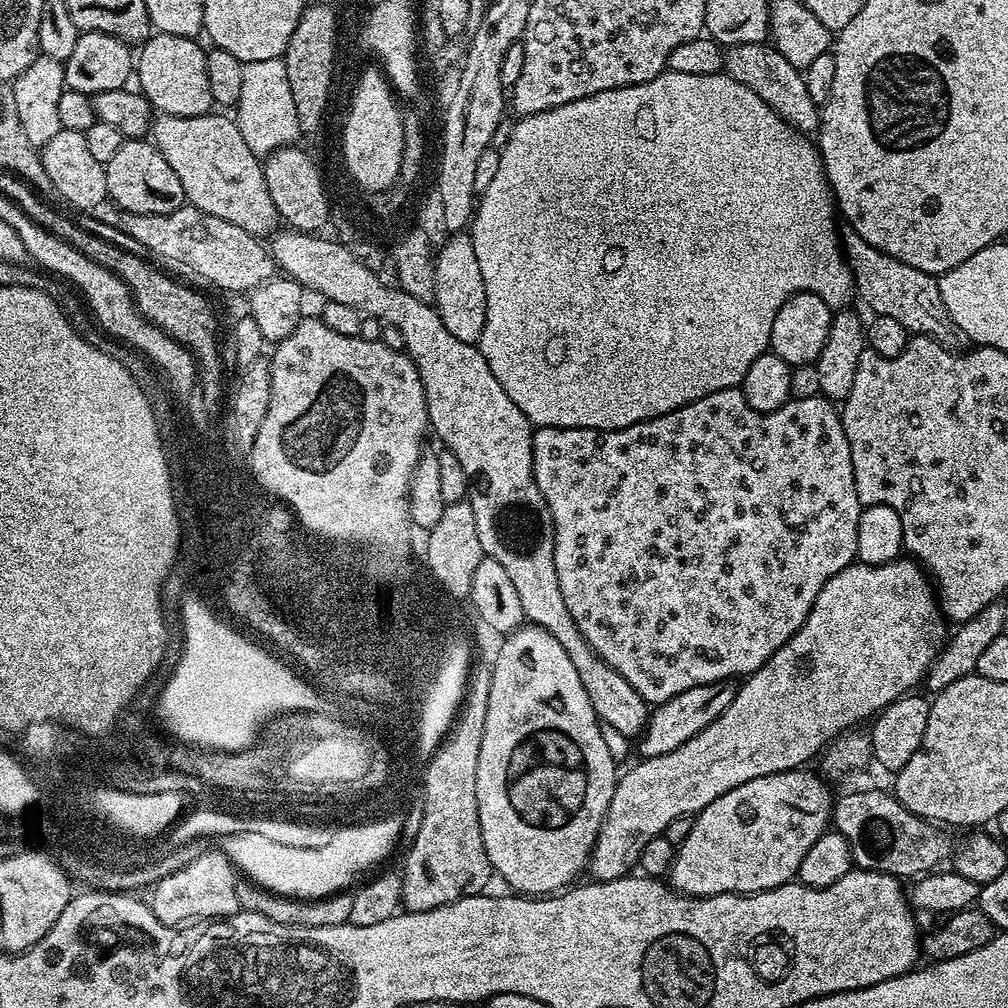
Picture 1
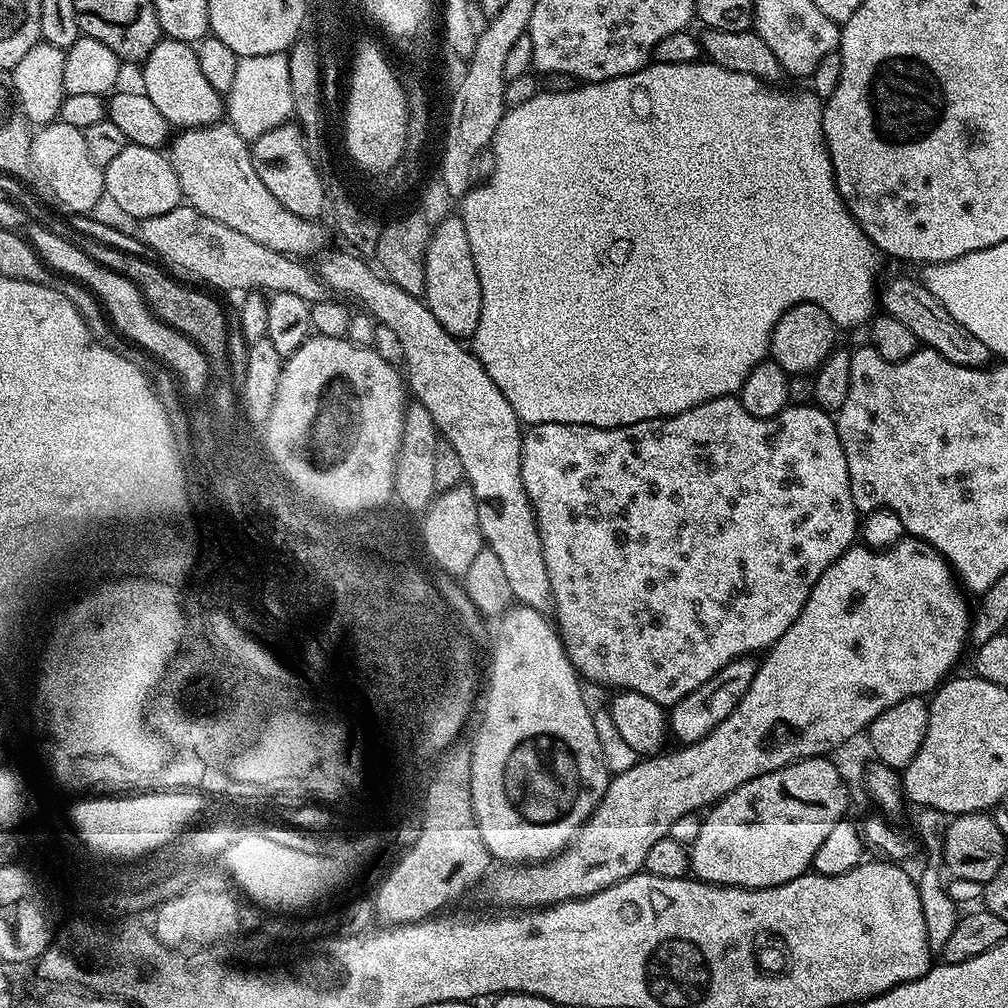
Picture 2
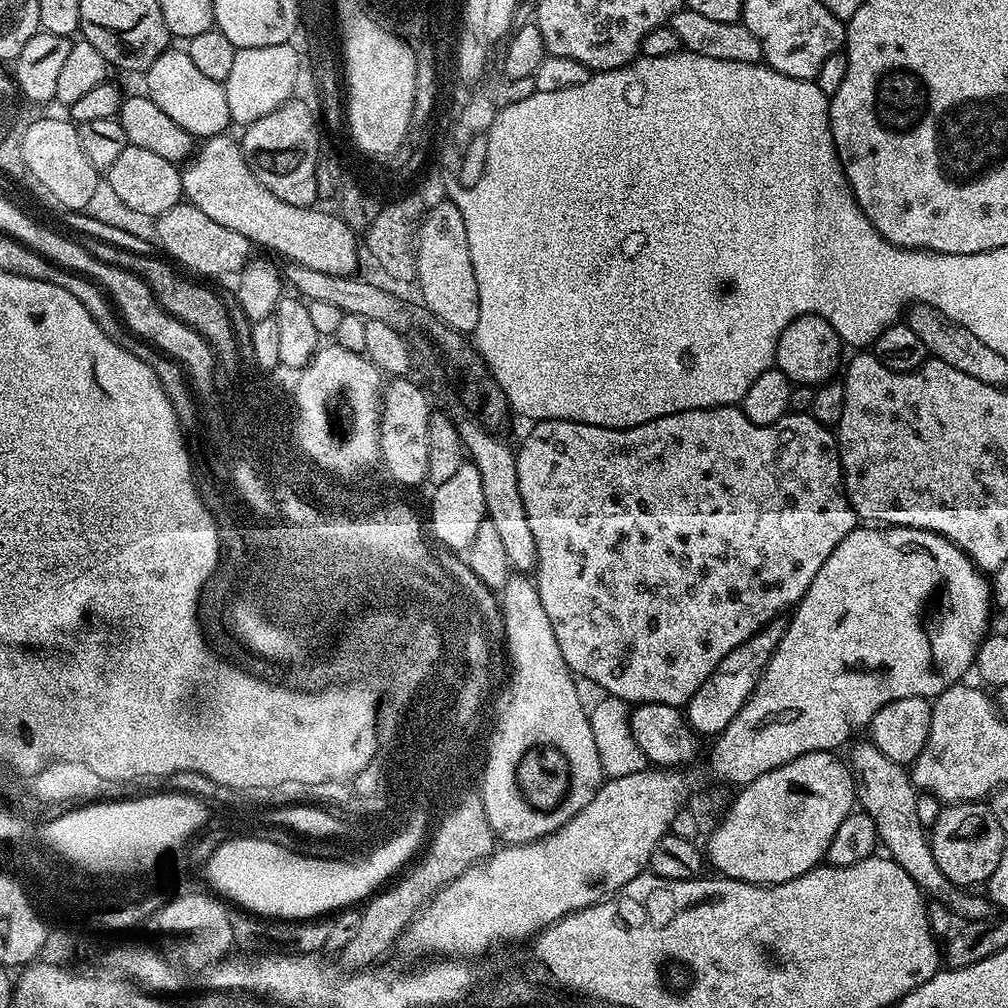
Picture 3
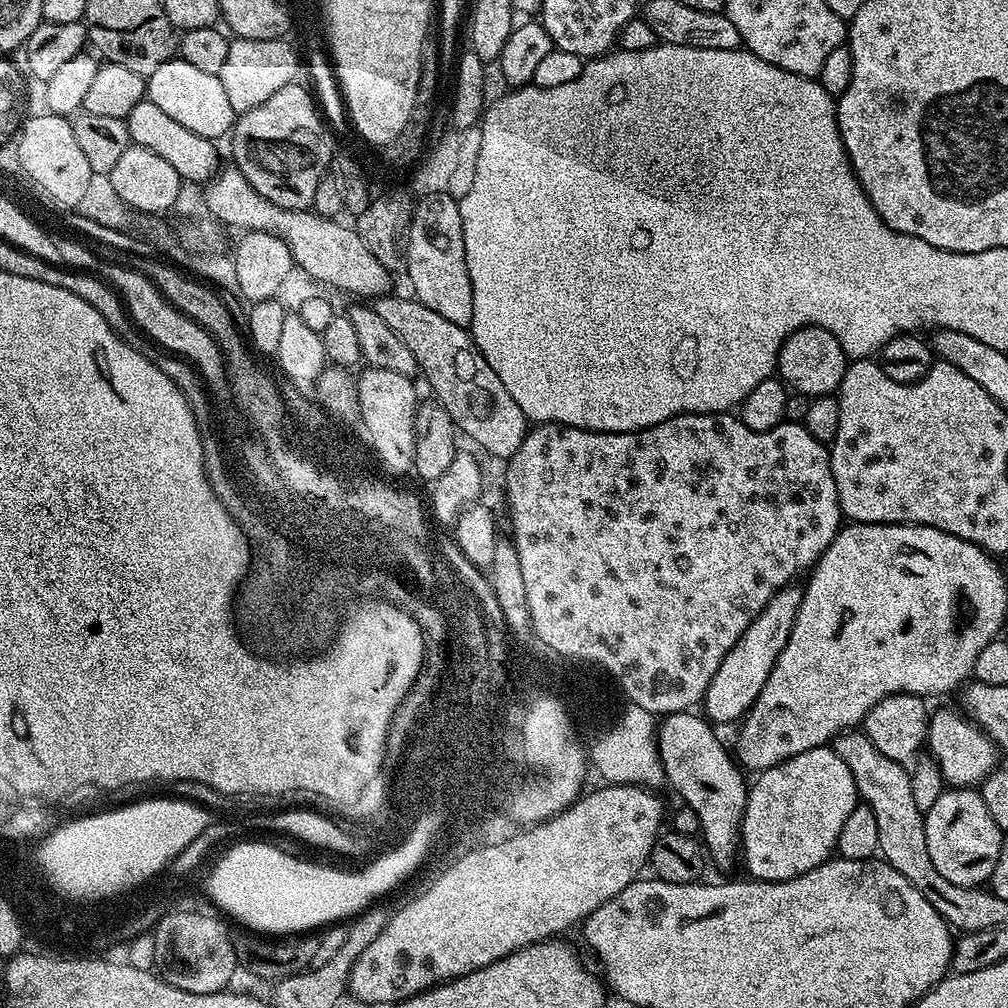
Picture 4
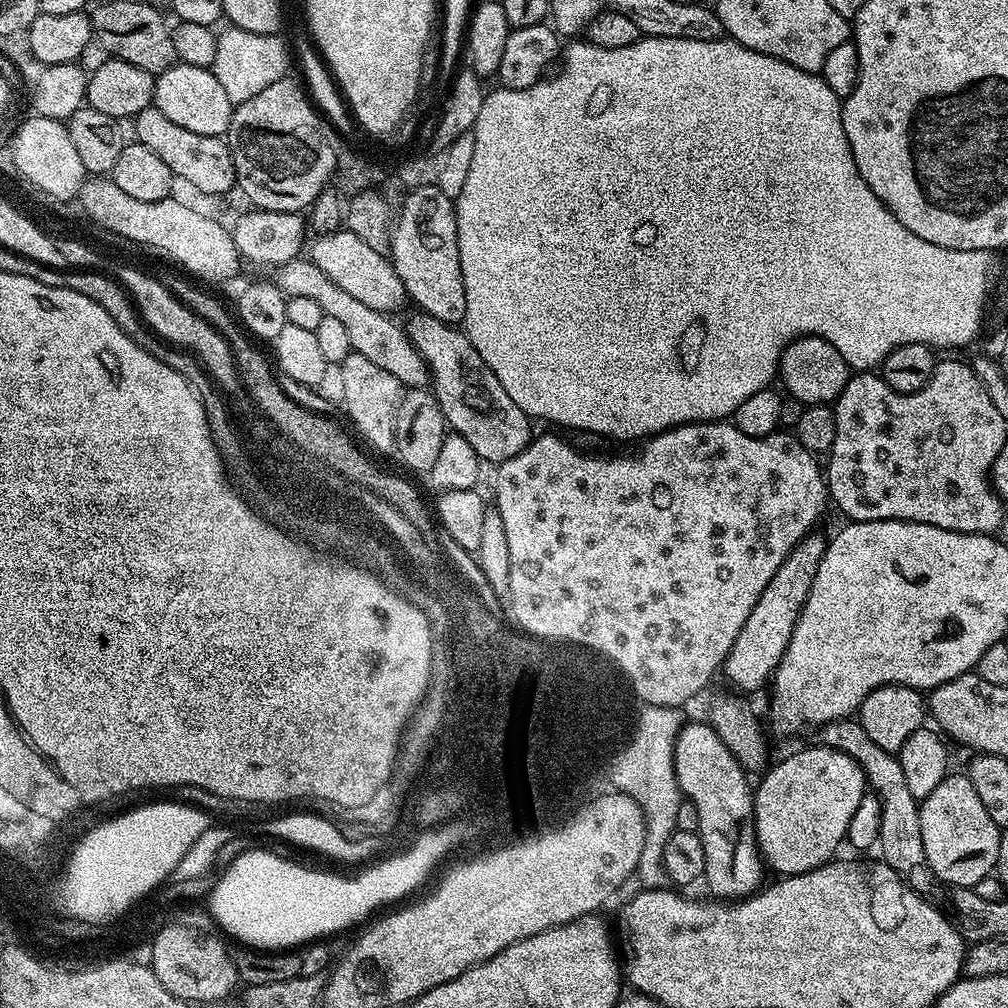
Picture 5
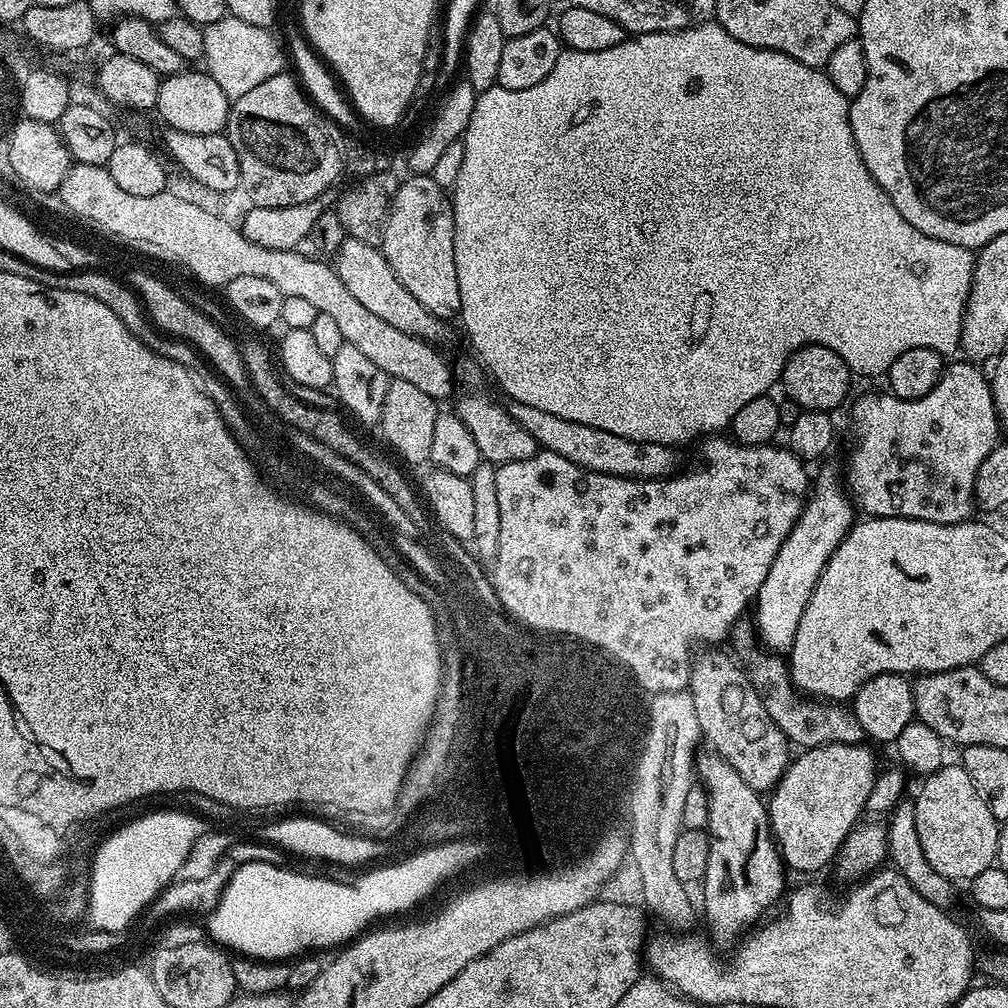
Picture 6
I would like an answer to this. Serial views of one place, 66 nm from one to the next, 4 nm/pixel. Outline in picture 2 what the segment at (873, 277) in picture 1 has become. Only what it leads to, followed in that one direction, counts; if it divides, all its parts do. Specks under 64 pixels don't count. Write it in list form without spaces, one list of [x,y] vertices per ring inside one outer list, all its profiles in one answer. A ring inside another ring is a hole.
[[[908,276],[894,277],[885,288],[883,285],[878,304],[887,315],[904,323],[923,347],[932,348],[958,366],[982,368],[993,359],[992,351],[982,346],[982,342],[971,336],[961,324],[954,322],[946,306],[942,306],[942,302],[938,302],[938,298],[934,298],[934,294],[930,294],[930,290],[926,290],[926,286],[919,279],[911,280]]]

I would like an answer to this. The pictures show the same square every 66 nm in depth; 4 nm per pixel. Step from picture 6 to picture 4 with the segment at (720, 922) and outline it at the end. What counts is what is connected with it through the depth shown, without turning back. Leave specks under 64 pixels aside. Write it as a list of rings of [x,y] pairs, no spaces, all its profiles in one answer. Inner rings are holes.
[[[695,711],[670,712],[659,721],[656,729],[656,749],[664,767],[667,787],[672,787],[681,796],[683,803],[698,814],[700,836],[706,856],[720,868],[732,868],[738,864],[740,851],[740,824],[744,820],[744,811],[748,801],[749,781],[744,781],[745,773],[738,767],[733,753],[724,749],[722,741],[716,737],[717,729],[703,715]]]

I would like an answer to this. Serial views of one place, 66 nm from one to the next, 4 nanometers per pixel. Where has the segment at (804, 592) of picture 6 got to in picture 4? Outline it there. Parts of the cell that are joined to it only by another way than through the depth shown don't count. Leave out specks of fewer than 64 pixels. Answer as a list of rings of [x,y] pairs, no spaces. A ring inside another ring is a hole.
[[[793,582],[776,592],[762,614],[758,614],[758,618],[754,618],[750,626],[746,626],[742,638],[738,638],[726,658],[722,658],[722,666],[718,666],[714,678],[710,678],[710,686],[705,690],[702,701],[703,715],[713,725],[735,725],[748,715],[752,703],[758,698],[758,694],[762,694],[762,686],[766,686],[766,678],[770,678],[770,670],[774,670],[778,654],[782,654],[790,638],[790,630],[794,630],[794,622],[798,618],[798,610],[804,597],[804,588],[798,585],[799,583]]]

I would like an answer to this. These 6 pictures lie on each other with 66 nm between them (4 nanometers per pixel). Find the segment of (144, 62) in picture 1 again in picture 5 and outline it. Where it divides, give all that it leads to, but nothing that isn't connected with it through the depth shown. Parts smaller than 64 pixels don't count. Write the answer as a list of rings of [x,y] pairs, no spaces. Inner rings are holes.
[[[179,62],[156,76],[154,106],[162,110],[170,122],[175,122],[185,130],[194,130],[194,134],[207,136],[224,136],[227,133],[234,107],[212,71]]]

